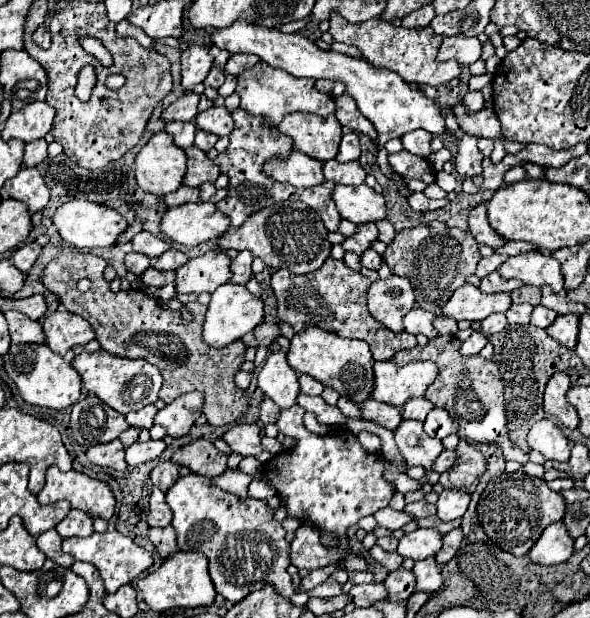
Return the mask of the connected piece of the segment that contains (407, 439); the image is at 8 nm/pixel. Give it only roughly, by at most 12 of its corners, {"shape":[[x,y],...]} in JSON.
{"shape":[[402,420],[394,434],[408,466],[432,470],[444,450],[418,420]]}

